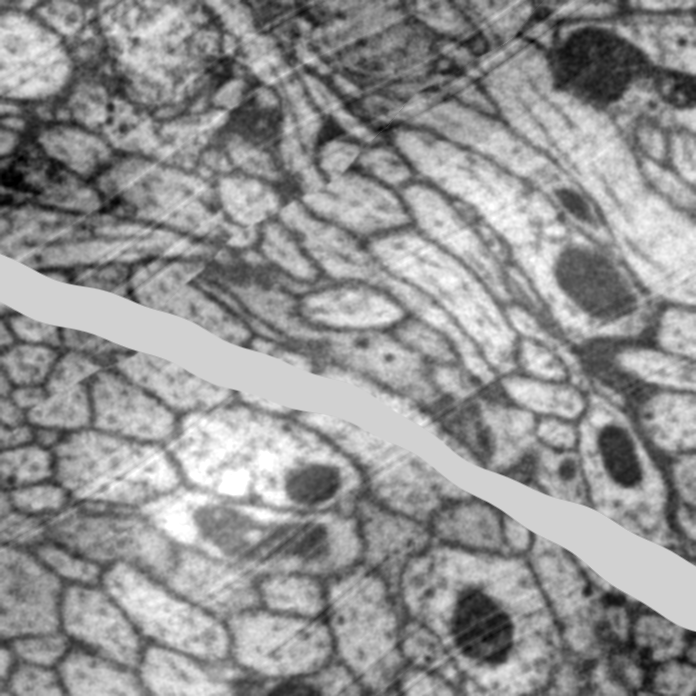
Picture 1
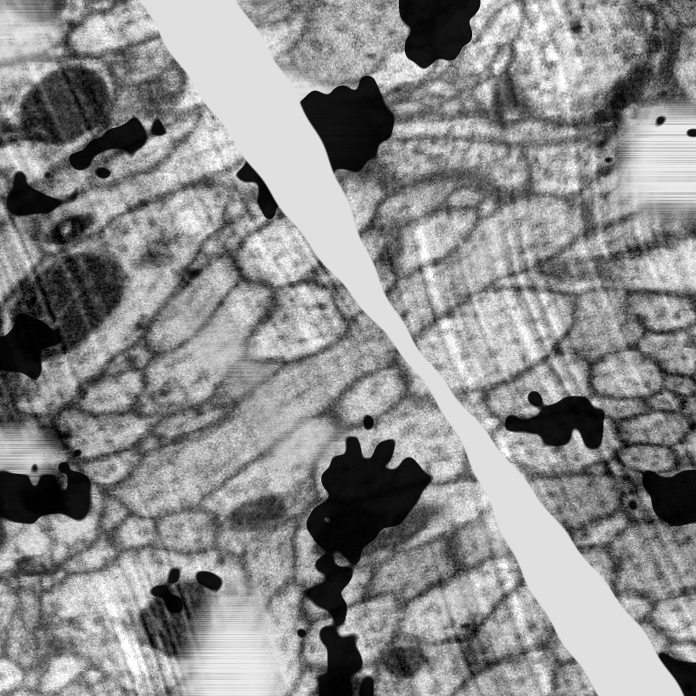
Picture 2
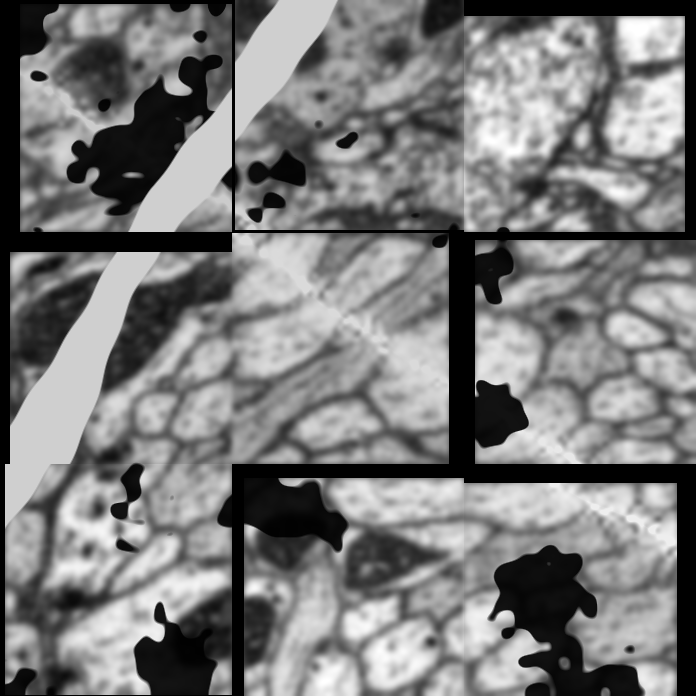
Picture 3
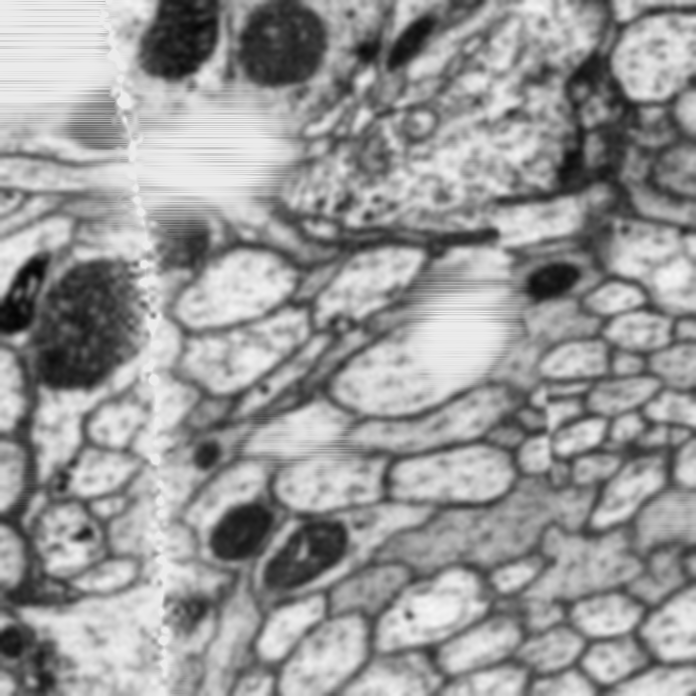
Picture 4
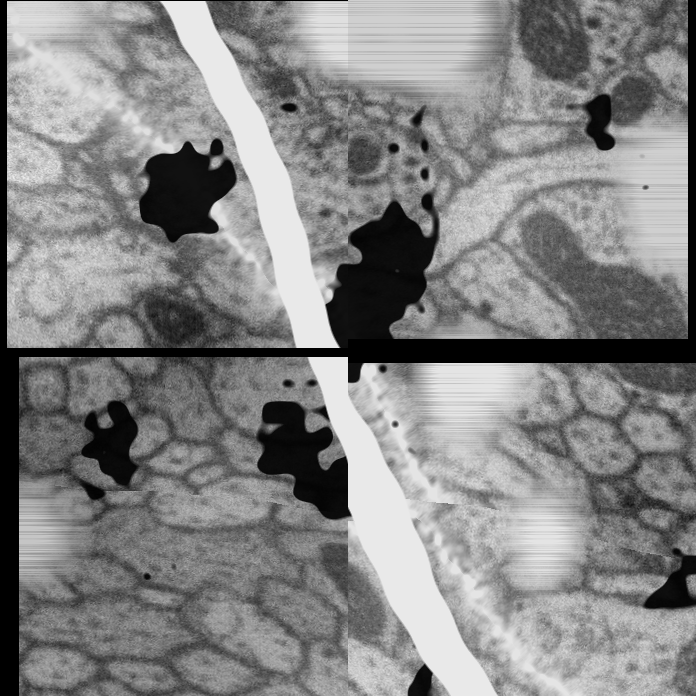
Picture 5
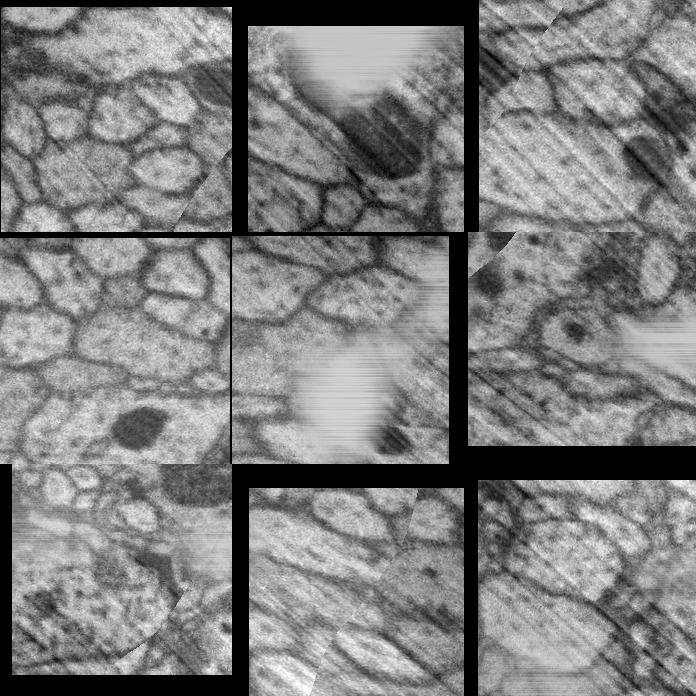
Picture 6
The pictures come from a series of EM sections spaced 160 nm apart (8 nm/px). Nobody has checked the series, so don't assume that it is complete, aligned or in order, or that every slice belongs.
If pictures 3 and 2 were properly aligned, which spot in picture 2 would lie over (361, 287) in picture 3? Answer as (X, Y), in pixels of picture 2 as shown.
(390, 276)

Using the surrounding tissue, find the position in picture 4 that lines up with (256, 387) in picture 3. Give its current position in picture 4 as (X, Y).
(256, 383)

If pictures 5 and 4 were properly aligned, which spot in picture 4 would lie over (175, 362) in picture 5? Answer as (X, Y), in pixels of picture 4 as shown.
(524, 340)

